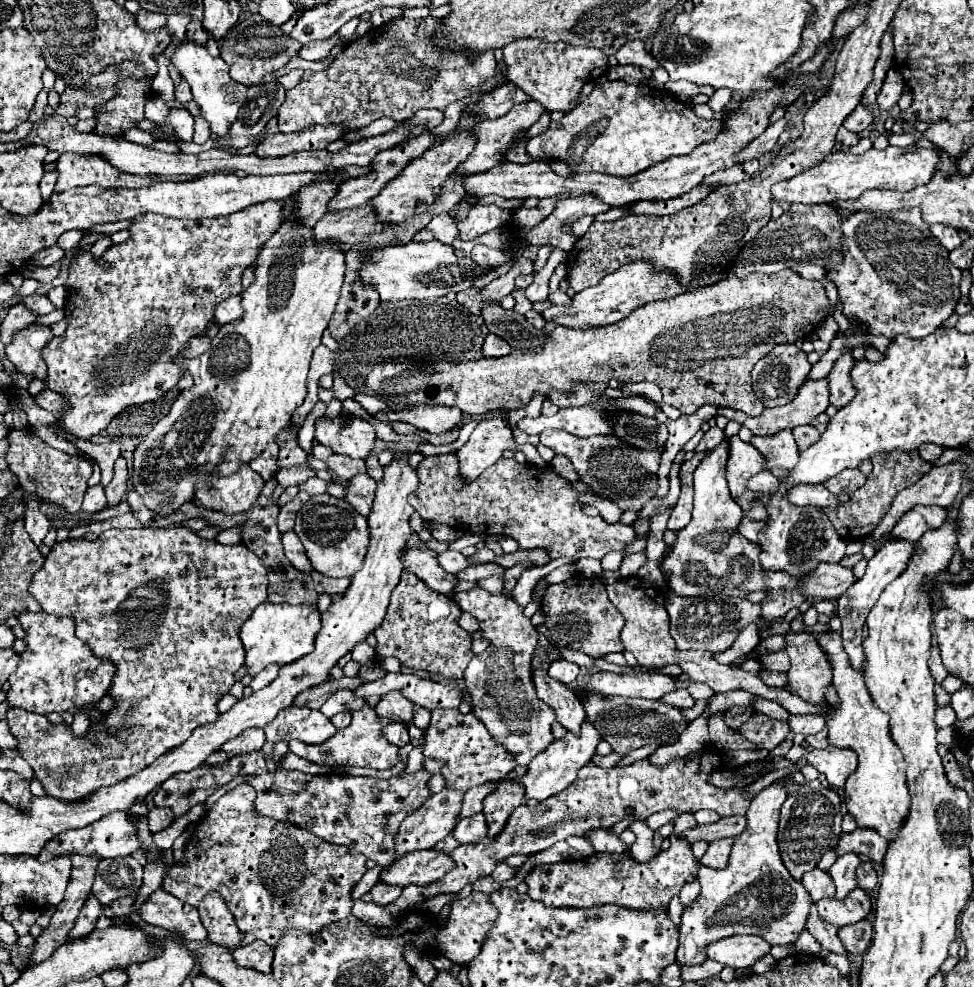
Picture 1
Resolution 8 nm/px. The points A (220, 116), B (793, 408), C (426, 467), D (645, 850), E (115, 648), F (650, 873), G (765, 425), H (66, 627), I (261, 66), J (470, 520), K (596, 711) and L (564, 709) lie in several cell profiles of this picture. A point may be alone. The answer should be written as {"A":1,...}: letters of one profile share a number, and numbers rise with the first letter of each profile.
{"A":1,"B":2,"C":3,"D":4,"E":5,"F":6,"G":2,"H":7,"I":8,"J":3,"K":9,"L":10}

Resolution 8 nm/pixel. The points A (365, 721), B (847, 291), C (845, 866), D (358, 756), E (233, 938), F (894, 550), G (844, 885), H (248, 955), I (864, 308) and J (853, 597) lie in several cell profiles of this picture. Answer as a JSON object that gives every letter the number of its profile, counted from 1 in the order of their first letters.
{"A":1,"B":2,"C":3,"D":1,"E":4,"F":5,"G":3,"H":6,"I":2,"J":5}

